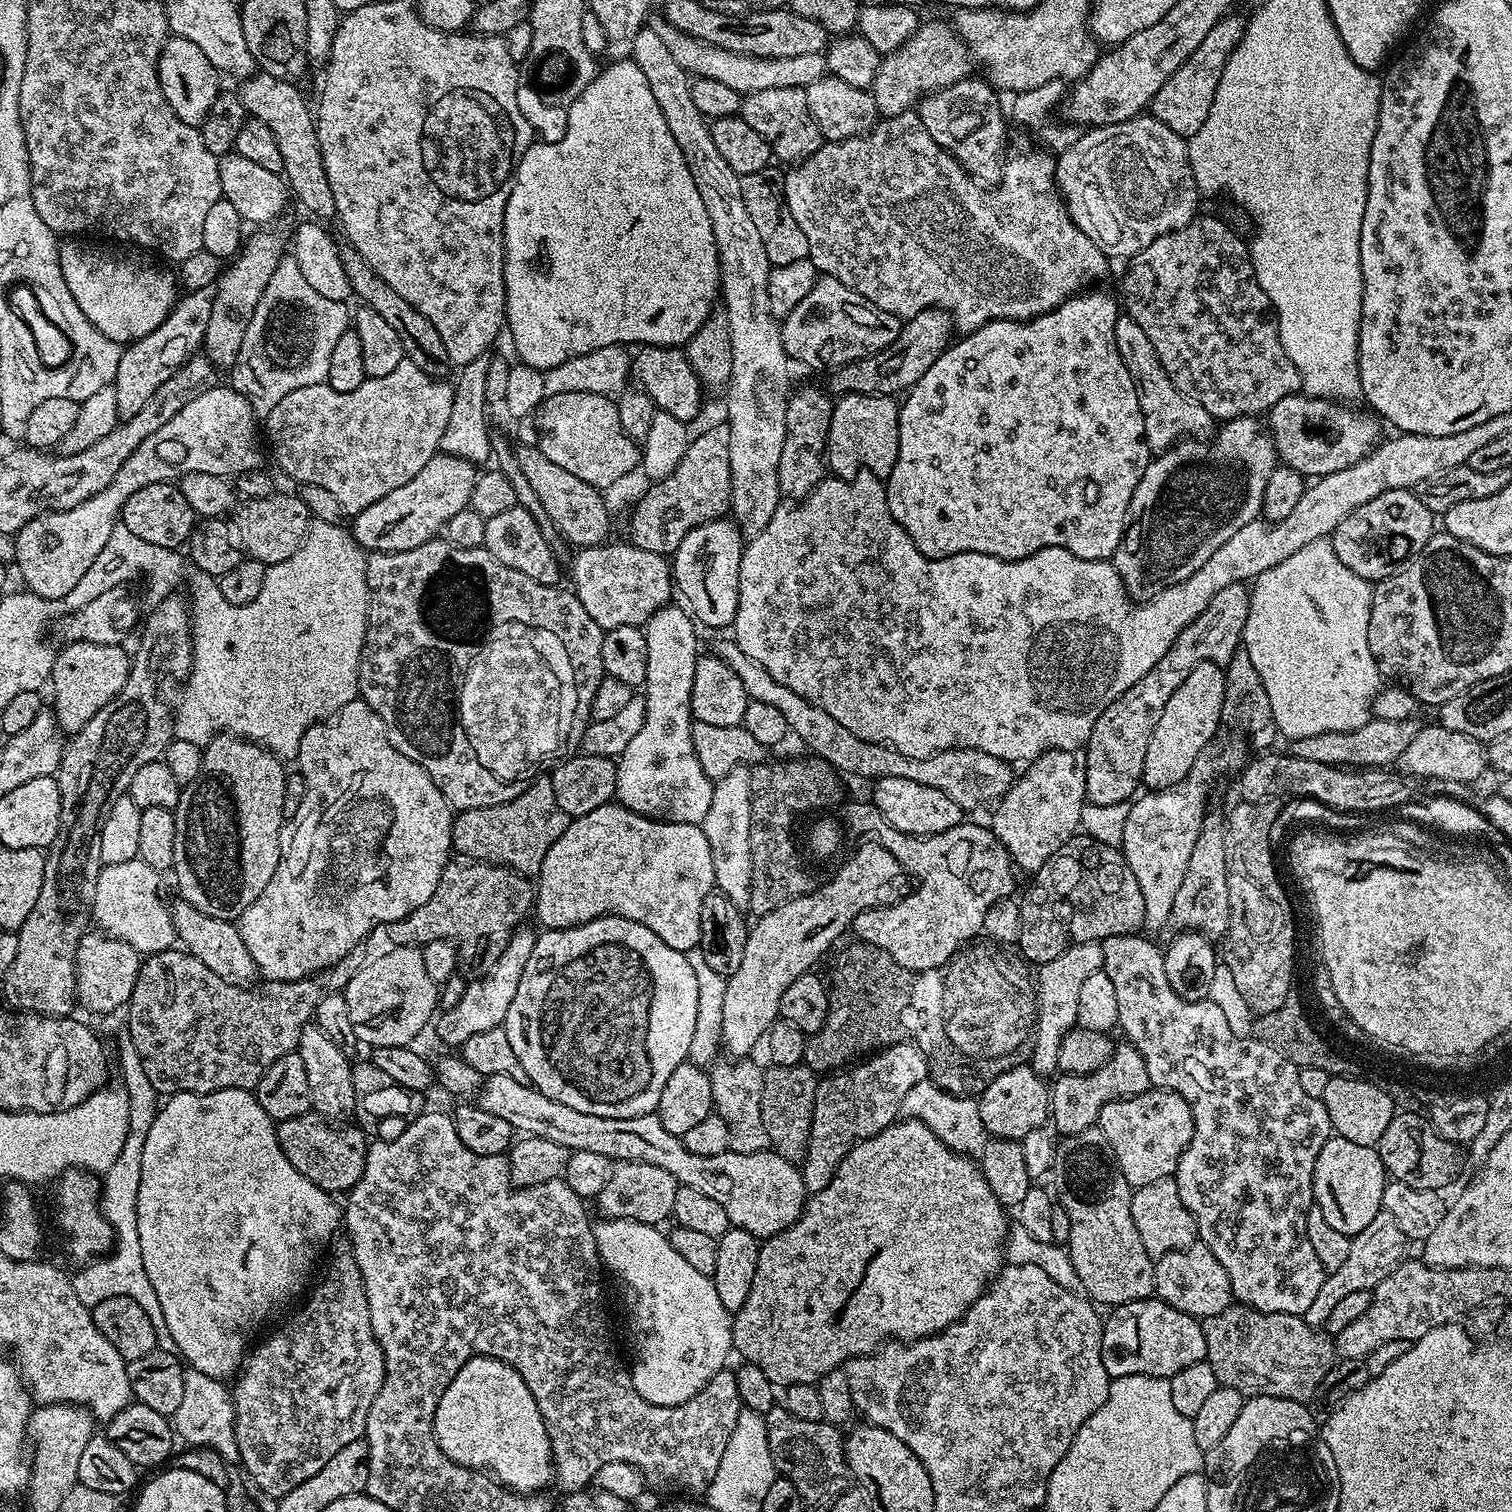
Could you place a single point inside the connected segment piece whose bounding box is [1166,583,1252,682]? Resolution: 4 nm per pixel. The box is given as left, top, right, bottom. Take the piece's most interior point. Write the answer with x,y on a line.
1215,636

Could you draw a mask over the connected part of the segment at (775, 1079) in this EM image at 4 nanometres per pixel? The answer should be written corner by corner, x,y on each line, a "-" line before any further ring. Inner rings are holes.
805,1064
772,1066
765,1071
762,1082
762,1126
766,1126
771,1151
793,1162
805,1159
814,1114
814,1098
818,1083
817,1073

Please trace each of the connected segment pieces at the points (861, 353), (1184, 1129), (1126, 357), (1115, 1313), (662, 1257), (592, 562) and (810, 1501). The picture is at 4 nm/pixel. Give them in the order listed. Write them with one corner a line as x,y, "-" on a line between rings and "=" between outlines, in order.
821,275
810,290
810,294
806,294
806,298
802,298
802,302
798,302
798,306
794,306
794,310
790,310
790,314
786,314
779,321
782,346
789,361
796,363
797,360
808,368
828,368
827,370
841,368
844,364
861,360
890,346
890,342
898,338
901,323
901,317
895,316
893,312
883,312
881,308
862,298
854,290
835,280
833,276
825,275
=
1149,1090
1137,1096
1125,1096
1119,1100
1112,1100
1106,1106
1102,1106
1098,1126
1106,1134
1118,1166
1126,1182
1132,1185
1133,1189
1141,1188
1144,1184
1155,1180
1169,1179
1175,1173
1178,1158
1190,1142
1194,1130
1190,1106
1186,1106
1186,1102
1178,1093
1163,1090
=
1127,314
1117,315
1114,340
1118,346
1118,354
1122,354
1122,362
1126,362
1138,385
1138,402
1140,413
1144,415
1144,437
1148,440
1149,453
1167,452
1179,445
1183,436
1207,437
1213,431
1214,418
1206,410
1202,410
1202,406
1187,400
1176,389
1174,382
1170,382
1158,354
1154,354
1154,346
1150,346
1150,338
1146,338
1146,333
1142,326
1138,326
1138,322
1131,320
=
1149,1298
1115,1305
1112,1312
1103,1321
1102,1362
1106,1366
1109,1377
1117,1376
1163,1376
1172,1377
1180,1370
1202,1363
1206,1360
1206,1338
1204,1325
1197,1317
1182,1314
1182,1310
1174,1310
1164,1300
=
604,1218
599,1222
601,1224
597,1223
594,1231
601,1261
606,1265
609,1273
611,1273
610,1271
616,1272
617,1278
624,1283
624,1288
628,1291
628,1308
632,1311
633,1322
636,1323
636,1356
640,1359
640,1365
631,1369
634,1390
638,1390
638,1394
642,1394
642,1398
646,1398
646,1402
658,1406
685,1404
690,1398
694,1398
694,1394
698,1394
698,1390
702,1390
715,1376
725,1371
727,1364
724,1363
727,1362
728,1355
733,1355
734,1352
732,1347
732,1316
719,1301
718,1292
714,1290
714,1282
711,1276
698,1274
698,1270
694,1270
694,1266
688,1265
686,1258
682,1258
682,1254
678,1254
678,1250
674,1250
674,1246
668,1241
667,1235
663,1231
660,1233
661,1229
659,1227
634,1222
633,1220
609,1220
=
612,543
581,548
575,553
571,587
578,602
582,602
582,610
586,610
600,628
639,628
647,624
659,608
669,607
672,592
674,596
674,568
663,555
639,549
634,543
=
773,1406
763,1415
768,1435
768,1453
774,1462
777,1473
783,1479
794,1482
798,1494
802,1494
809,1509
827,1509
832,1501
845,1491
850,1473
844,1460
844,1439
837,1425
826,1424
823,1420
806,1422
803,1418
794,1418
786,1410

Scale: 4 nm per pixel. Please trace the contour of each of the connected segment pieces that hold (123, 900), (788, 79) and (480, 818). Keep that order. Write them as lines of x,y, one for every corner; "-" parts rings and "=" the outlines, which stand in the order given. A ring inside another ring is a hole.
135,857
109,865
110,872
110,935
135,948
140,955
164,952
175,945
171,911
162,902
158,872
145,861
=
701,40
693,41
691,46
692,68
690,64
690,72
692,76
712,78
741,94
757,92
758,90
774,90
778,86
805,89
809,84
818,82
818,78
822,78
828,72
828,63
824,60
824,52
819,52
818,54
798,54
795,58
762,58
761,56
747,56
746,54
738,54
730,50
722,50
718,46
707,44
=
544,774
538,776
529,783
526,790
522,790
522,794
518,794
518,798
514,798
510,802
502,802
498,806
465,808
457,811
452,821
453,849
457,853
460,851
464,855
461,857
467,858
469,861
496,864
499,868
508,868
509,871
518,872
522,876
535,877
540,871
550,846
554,846
554,842
558,842
558,838
562,838
562,834
570,823
570,817
563,812
562,808
558,806
557,799
554,798
554,786
551,785
549,777

